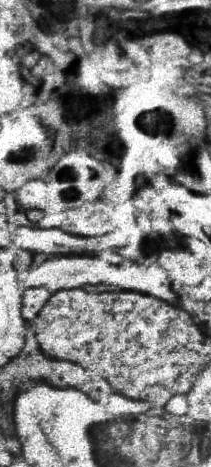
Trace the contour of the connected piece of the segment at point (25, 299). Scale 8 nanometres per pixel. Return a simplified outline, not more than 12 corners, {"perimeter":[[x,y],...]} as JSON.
{"perimeter":[[26,289],[22,317],[32,321],[50,297],[48,289]]}

